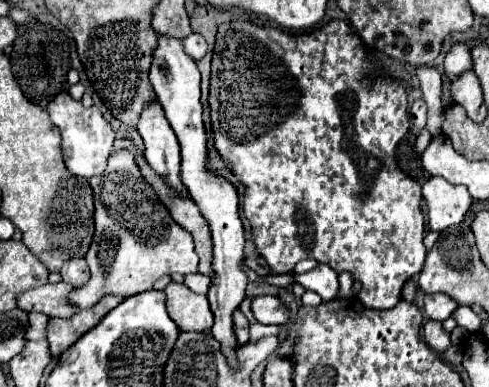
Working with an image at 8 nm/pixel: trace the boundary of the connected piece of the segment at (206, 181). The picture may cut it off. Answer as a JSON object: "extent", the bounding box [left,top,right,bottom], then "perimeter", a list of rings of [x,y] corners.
{"extent":[149,35,247,367],"perimeter":[[[159,35],[157,49],[153,51],[153,63],[149,79],[153,83],[155,95],[159,103],[163,105],[165,117],[169,125],[173,127],[179,145],[181,145],[181,179],[187,187],[191,199],[201,209],[201,215],[207,219],[213,235],[213,279],[207,291],[207,299],[211,305],[211,311],[215,315],[213,325],[213,337],[223,345],[223,351],[231,363],[231,367],[237,367],[235,361],[235,333],[233,333],[233,321],[231,315],[239,307],[239,303],[245,297],[245,285],[247,275],[243,271],[243,245],[245,245],[245,233],[243,223],[239,219],[239,199],[235,187],[223,179],[213,175],[207,165],[207,135],[203,127],[203,109],[201,109],[201,75],[197,69],[197,63],[183,51],[183,45],[179,39]]]}

